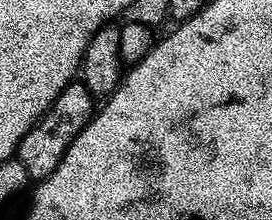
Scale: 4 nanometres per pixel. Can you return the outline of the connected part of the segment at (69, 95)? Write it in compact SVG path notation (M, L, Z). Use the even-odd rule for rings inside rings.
M75 80L68 83L64 92L56 96L48 112L44 112L44 116L38 119L35 126L26 133L24 140L20 140L18 145L16 158L24 164L31 180L41 180L52 176L52 172L56 172L56 164L60 164L64 152L68 152L68 144L76 140L78 133L90 123L95 113L96 98L90 94L84 82Z

